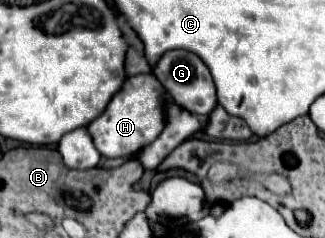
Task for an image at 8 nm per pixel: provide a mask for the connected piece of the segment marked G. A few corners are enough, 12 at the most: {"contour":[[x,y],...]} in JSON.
{"contour":[[169,51],[153,69],[189,113],[217,107],[211,73],[195,53]]}

